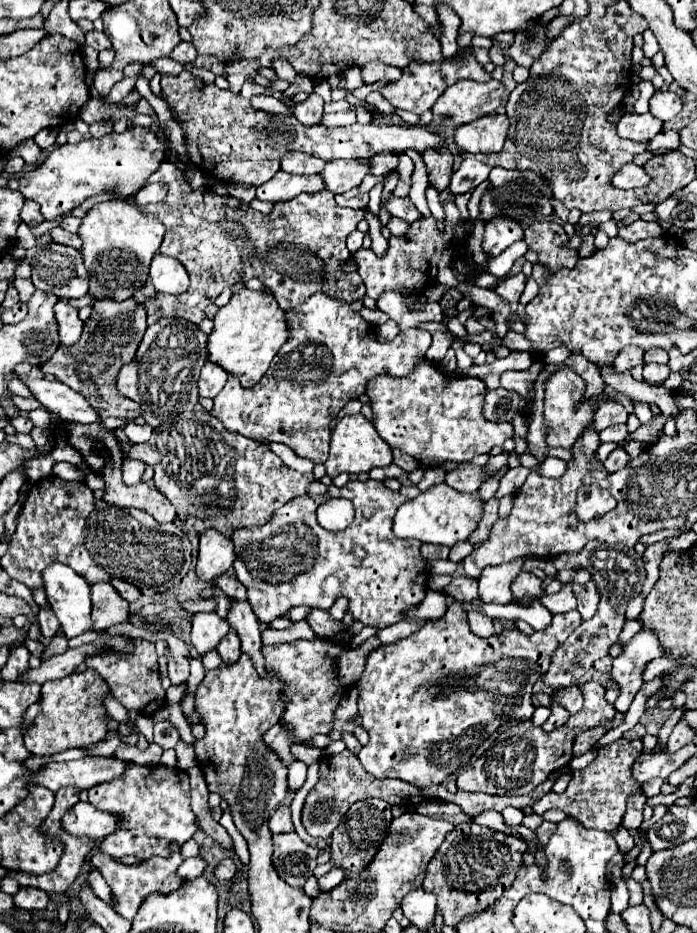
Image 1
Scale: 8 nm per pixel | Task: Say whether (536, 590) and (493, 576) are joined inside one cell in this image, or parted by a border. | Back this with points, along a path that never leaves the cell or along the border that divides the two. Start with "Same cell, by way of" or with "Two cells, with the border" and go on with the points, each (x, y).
Two cells, with the border (513, 601), (514, 594), (511, 594), (511, 584), (514, 582), (514, 579), (520, 574), (520, 571), (523, 571)

